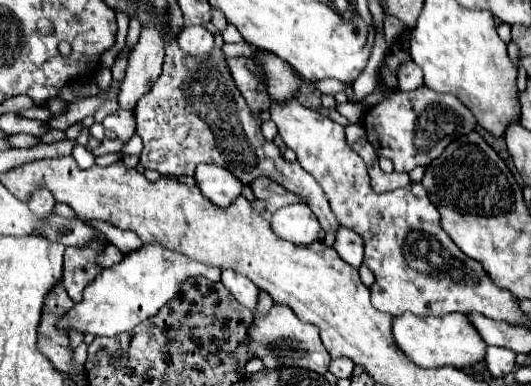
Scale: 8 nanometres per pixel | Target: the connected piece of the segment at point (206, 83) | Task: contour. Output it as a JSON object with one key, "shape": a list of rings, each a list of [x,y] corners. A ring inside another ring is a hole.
{"shape":[[[218,36],[214,52],[204,60],[184,54],[176,38],[170,38],[164,46],[164,70],[134,110],[136,132],[142,136],[144,144],[140,154],[142,168],[156,170],[162,176],[194,176],[198,164],[212,162],[228,168],[242,184],[266,176],[290,192],[300,194],[326,232],[338,232],[340,222],[330,210],[324,190],[320,190],[300,164],[286,162],[278,146],[262,136],[260,120],[256,122],[232,80],[222,46],[224,40]]]}

